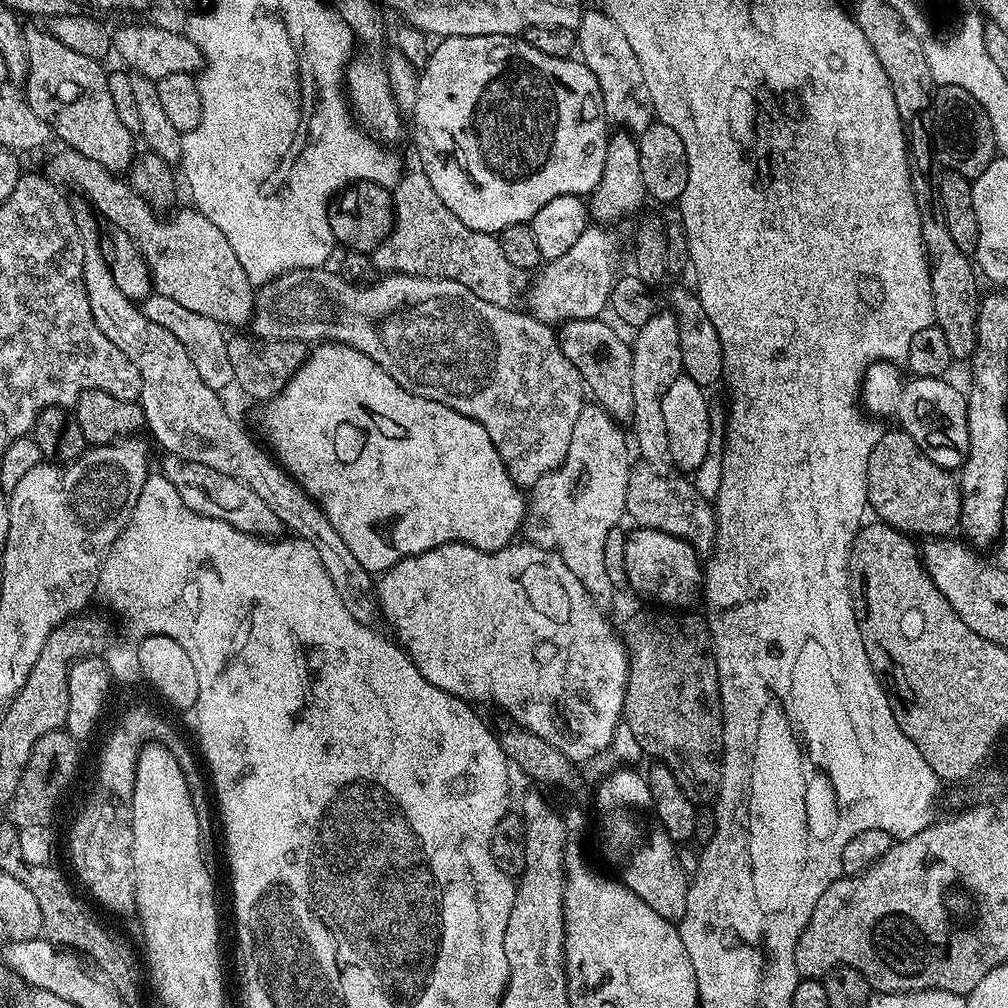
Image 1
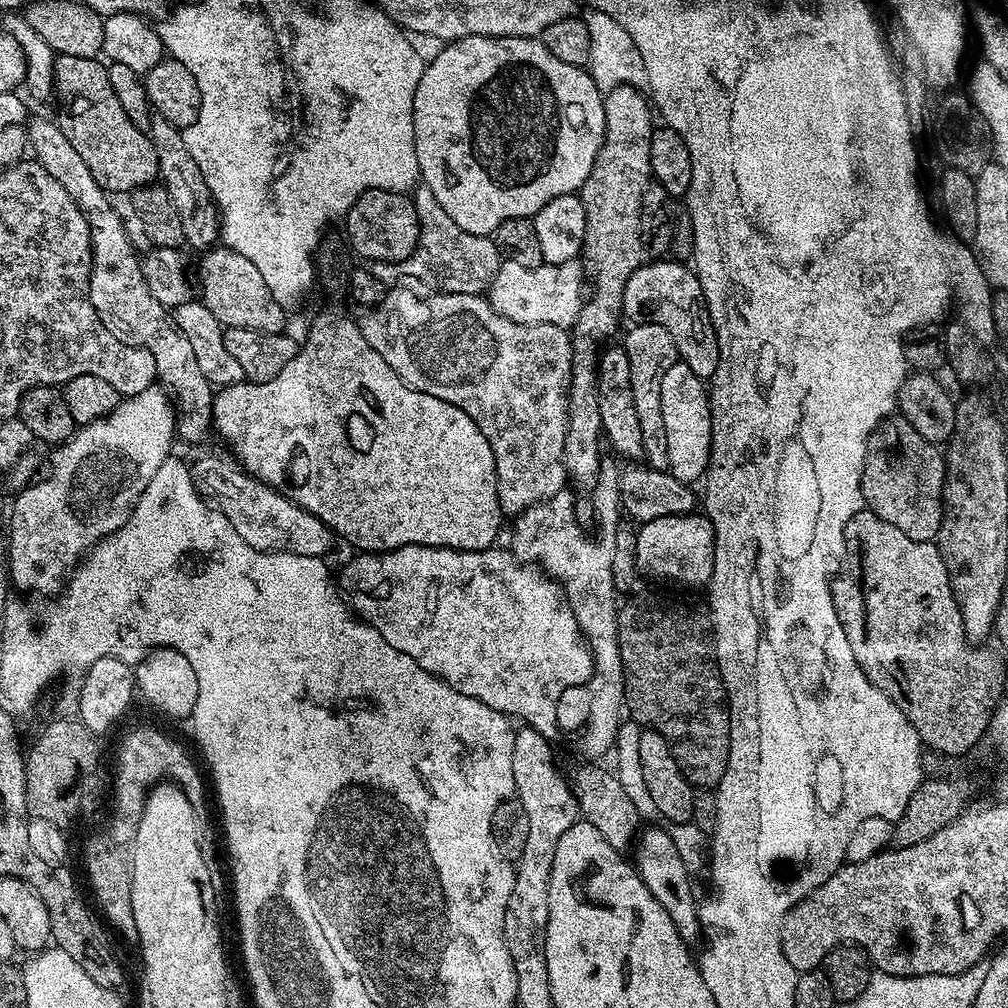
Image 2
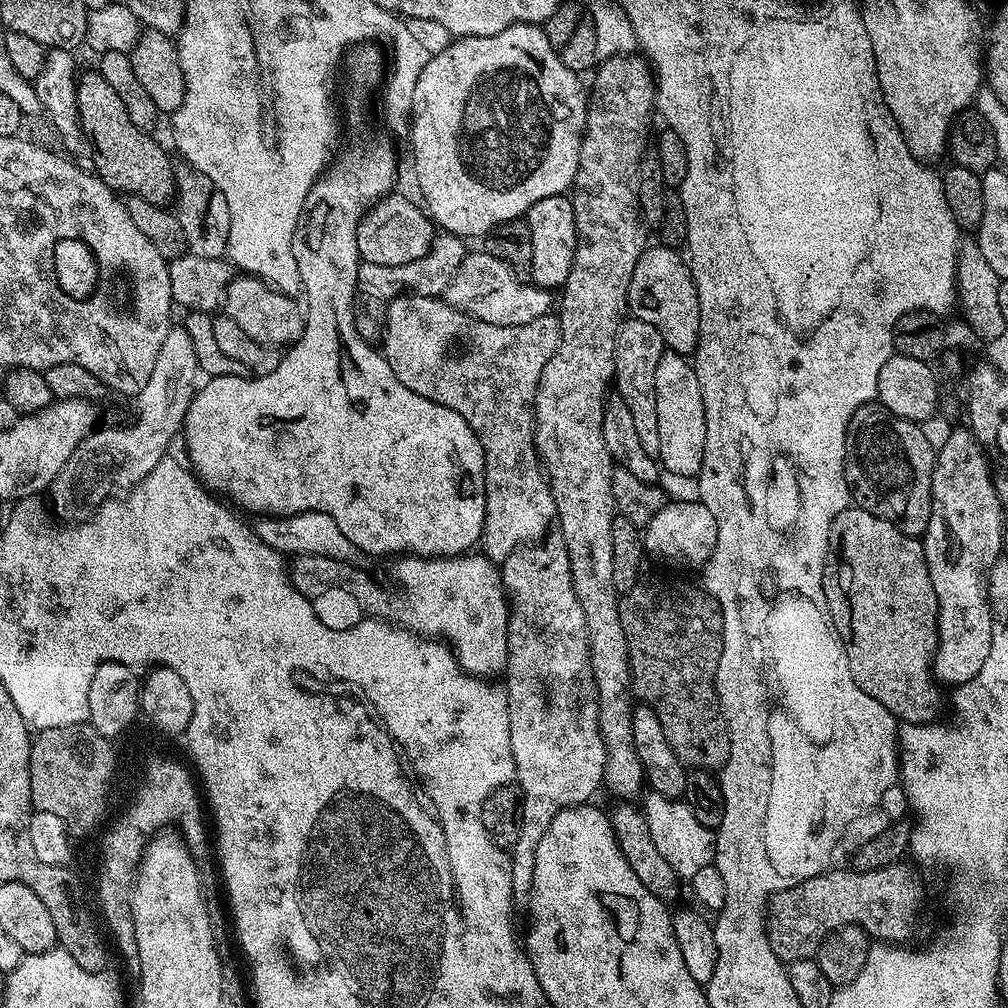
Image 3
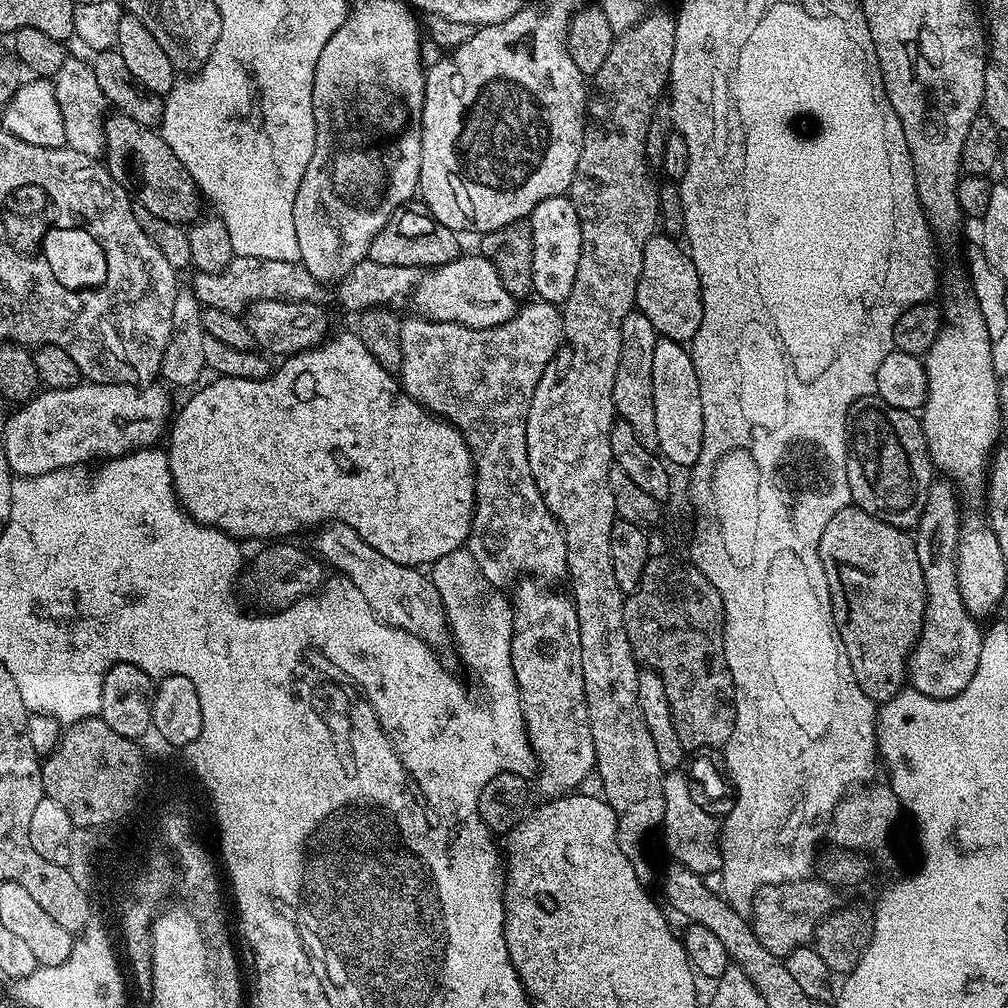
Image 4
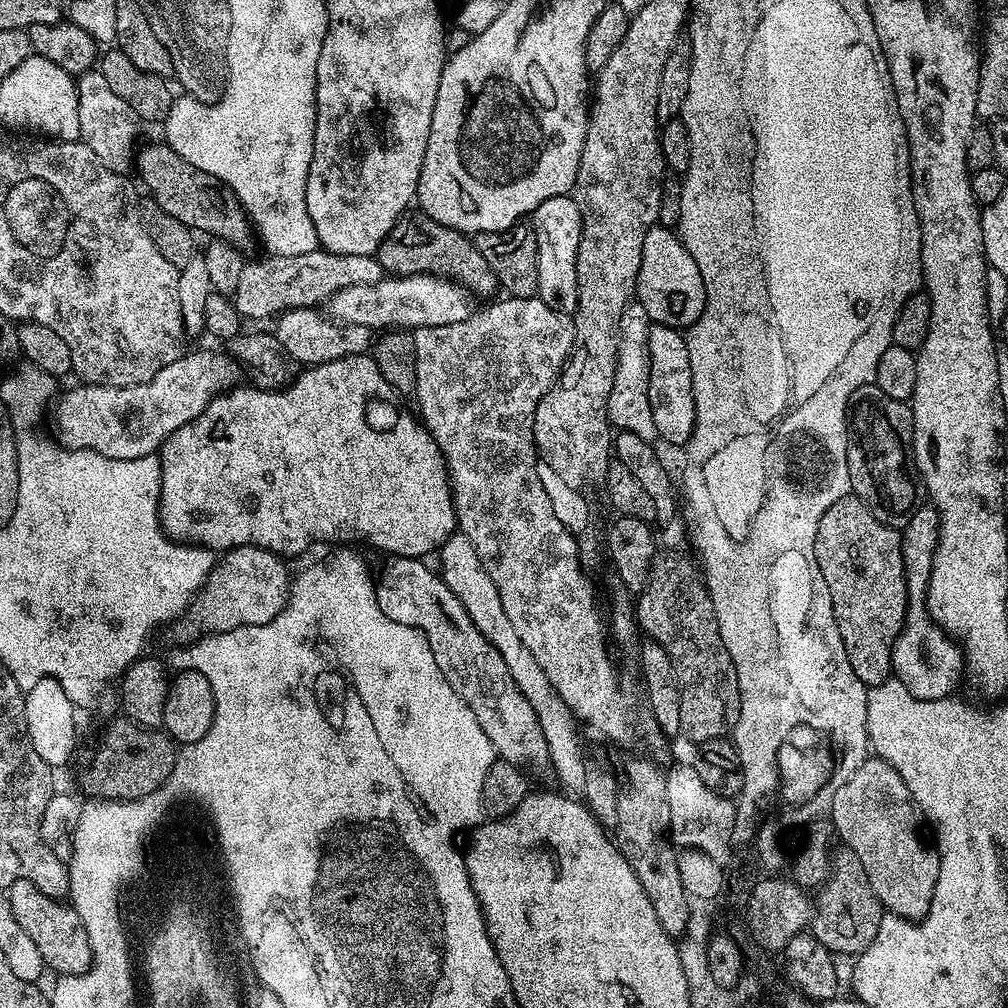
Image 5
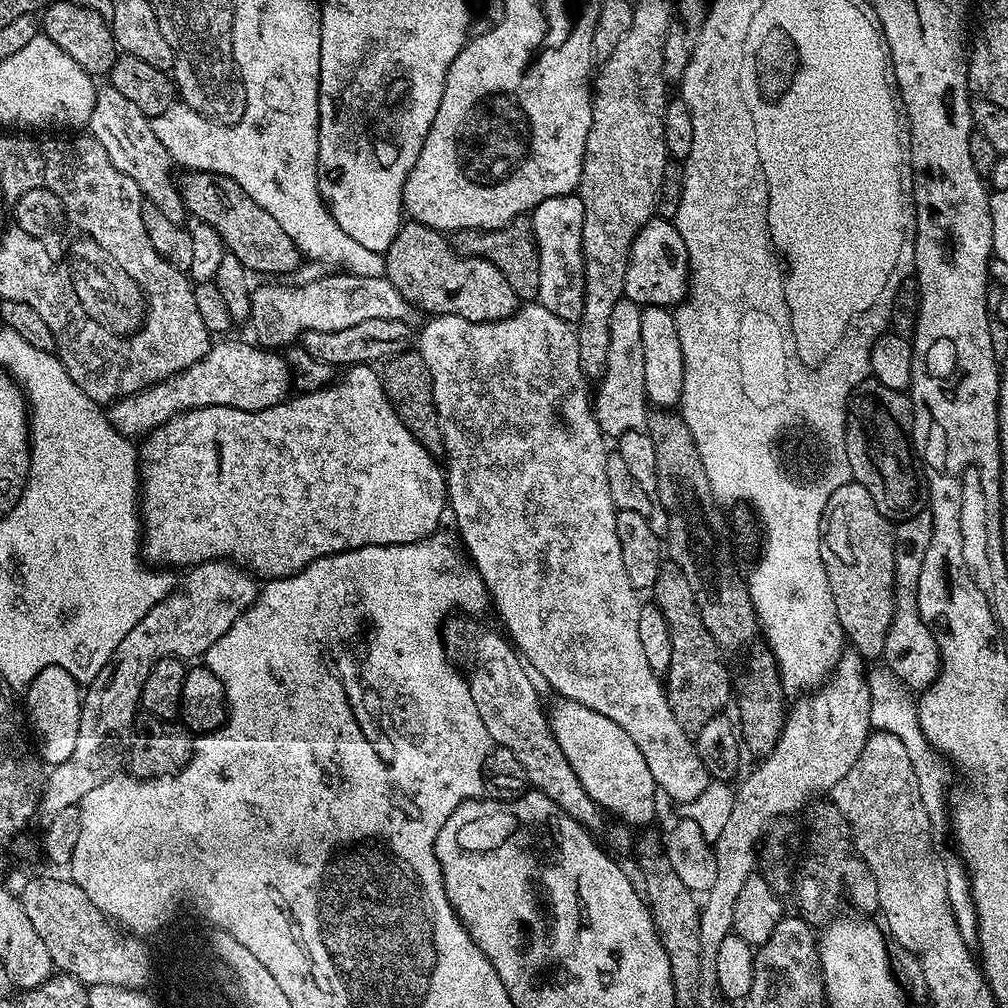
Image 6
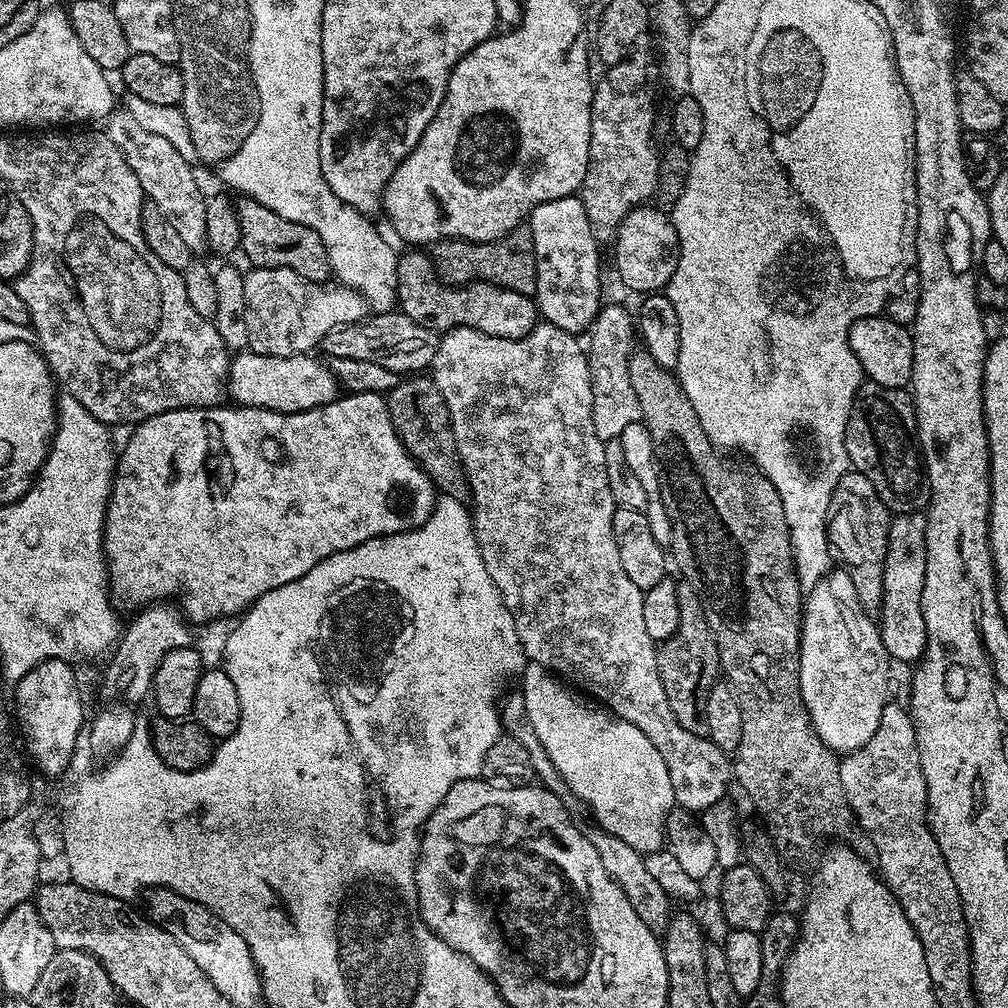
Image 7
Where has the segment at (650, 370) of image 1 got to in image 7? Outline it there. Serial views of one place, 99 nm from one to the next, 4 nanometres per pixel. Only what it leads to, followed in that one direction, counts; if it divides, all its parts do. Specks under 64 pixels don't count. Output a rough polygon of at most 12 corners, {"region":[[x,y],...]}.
{"region":[[605,303],[586,340],[592,421],[615,440],[641,419],[634,316]]}

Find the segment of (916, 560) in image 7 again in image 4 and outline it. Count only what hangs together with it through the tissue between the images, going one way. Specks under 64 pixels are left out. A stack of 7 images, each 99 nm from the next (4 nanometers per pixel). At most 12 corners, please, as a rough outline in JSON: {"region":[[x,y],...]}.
{"region":[[933,479],[914,529],[926,610],[908,680],[966,690],[984,645],[958,590],[961,497]]}

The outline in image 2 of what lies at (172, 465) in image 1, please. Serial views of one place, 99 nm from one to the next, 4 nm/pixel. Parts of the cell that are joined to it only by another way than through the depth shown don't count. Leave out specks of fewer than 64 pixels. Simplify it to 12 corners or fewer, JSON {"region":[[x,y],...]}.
{"region":[[216,456],[196,491],[259,552],[327,557],[332,529]]}

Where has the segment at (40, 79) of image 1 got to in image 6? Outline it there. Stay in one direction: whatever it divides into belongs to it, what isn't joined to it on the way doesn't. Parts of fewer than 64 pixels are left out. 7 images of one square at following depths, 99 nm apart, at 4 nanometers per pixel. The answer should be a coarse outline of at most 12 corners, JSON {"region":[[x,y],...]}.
{"region":[[179,177],[189,217],[249,273],[295,273],[296,244],[234,178]]}

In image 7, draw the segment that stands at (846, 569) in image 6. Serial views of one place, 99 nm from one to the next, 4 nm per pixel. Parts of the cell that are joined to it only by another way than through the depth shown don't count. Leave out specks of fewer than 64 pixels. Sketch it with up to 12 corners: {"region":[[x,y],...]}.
{"region":[[866,474],[834,486],[828,543],[872,614],[882,602],[888,507]]}

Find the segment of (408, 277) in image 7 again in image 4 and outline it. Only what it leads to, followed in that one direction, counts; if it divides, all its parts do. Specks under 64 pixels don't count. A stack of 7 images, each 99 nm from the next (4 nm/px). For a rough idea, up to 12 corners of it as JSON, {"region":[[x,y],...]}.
{"region":[[405,206],[378,230],[367,259],[431,270],[461,255],[457,233]]}

